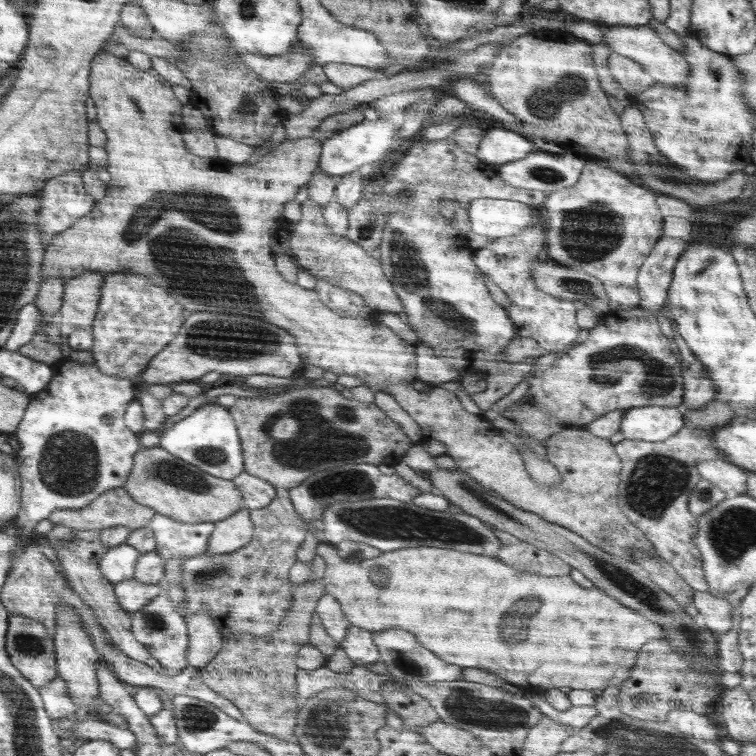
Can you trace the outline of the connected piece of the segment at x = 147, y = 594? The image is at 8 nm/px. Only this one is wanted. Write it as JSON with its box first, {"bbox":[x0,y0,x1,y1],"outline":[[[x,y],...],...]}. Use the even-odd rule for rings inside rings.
{"bbox":[113,578,161,615],"outline":[[[135,578],[123,580],[113,587],[118,604],[130,615],[161,594],[158,584],[138,582]]]}

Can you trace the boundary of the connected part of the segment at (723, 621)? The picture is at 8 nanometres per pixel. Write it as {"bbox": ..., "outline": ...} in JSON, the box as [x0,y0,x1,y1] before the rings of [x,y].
{"bbox":[693,591,735,634],"outline":[[[695,591],[693,602],[706,628],[722,634],[735,629],[731,602],[723,596],[714,596],[706,591]]]}

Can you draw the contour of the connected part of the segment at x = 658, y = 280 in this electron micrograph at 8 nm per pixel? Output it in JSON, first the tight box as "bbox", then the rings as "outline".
{"bbox":[637,238,688,315],"outline":[[[662,238],[656,246],[652,247],[652,252],[644,260],[637,275],[638,294],[641,298],[638,306],[654,315],[656,312],[660,313],[660,308],[666,302],[666,296],[668,296],[672,270],[674,270],[676,262],[678,262],[678,256],[686,250],[687,246],[688,244],[680,238]]]}

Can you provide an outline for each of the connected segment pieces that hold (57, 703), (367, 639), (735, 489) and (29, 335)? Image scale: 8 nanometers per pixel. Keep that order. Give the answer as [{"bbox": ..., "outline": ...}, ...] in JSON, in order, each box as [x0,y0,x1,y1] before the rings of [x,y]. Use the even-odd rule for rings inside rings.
[{"bbox":[38,678,81,722],"outline":[[[57,678],[47,686],[38,688],[38,692],[44,698],[46,712],[50,713],[50,717],[54,718],[55,722],[56,719],[76,715],[81,710],[77,704],[74,704],[72,696],[66,690],[66,680],[62,678]]]},{"bbox":[339,623,379,667],"outline":[[[351,623],[345,637],[339,643],[356,667],[366,667],[378,663],[379,650],[374,644],[371,633],[365,628]]]},{"bbox":[696,458,747,497],"outline":[[[723,458],[697,462],[696,468],[701,479],[721,488],[729,497],[745,494],[747,483],[746,472],[742,472],[743,468]]]},{"bbox":[5,303,42,352],"outline":[[[28,303],[21,308],[17,316],[17,324],[5,345],[5,350],[17,352],[37,336],[38,330],[42,331],[41,309],[34,303]]]}]

